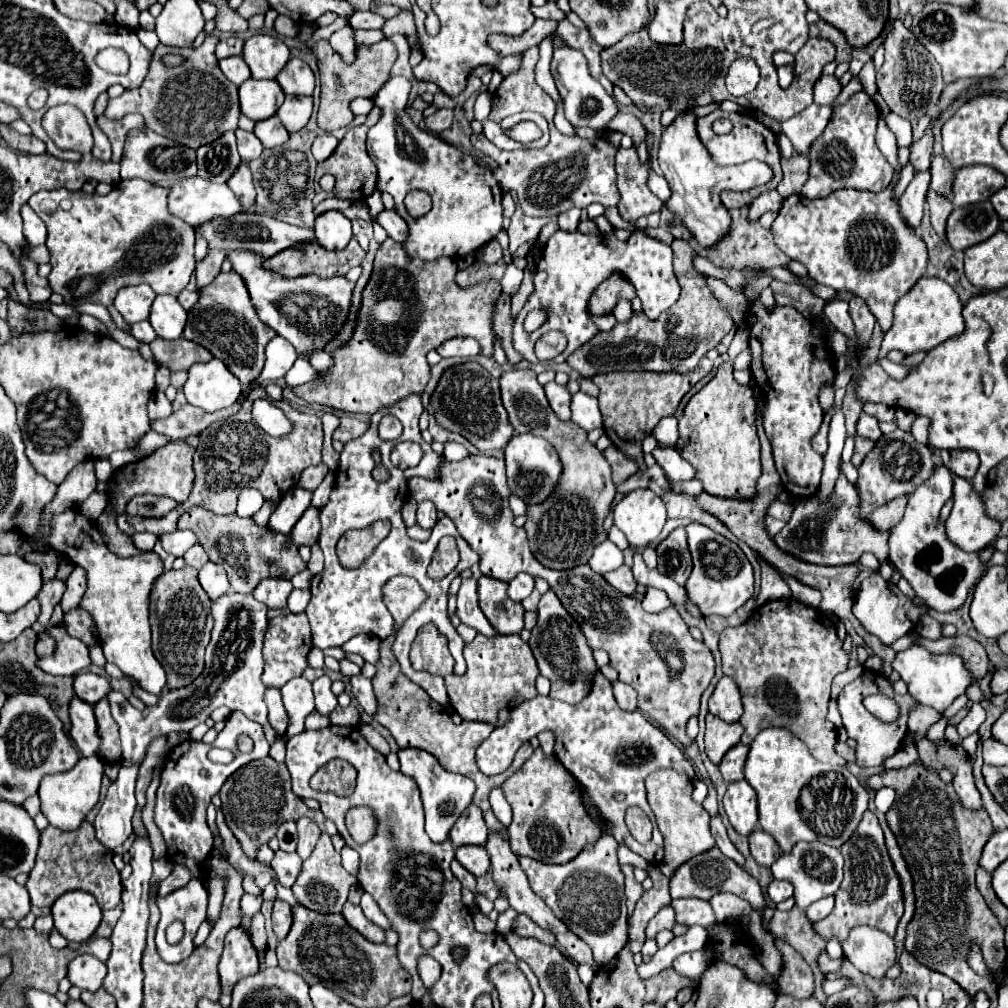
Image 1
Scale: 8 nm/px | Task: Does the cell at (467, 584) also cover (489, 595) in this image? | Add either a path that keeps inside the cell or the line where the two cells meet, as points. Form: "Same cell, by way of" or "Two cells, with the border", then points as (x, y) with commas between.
Two cells, with the border (477, 581), (480, 609), (490, 622), (490, 625), (499, 634)

